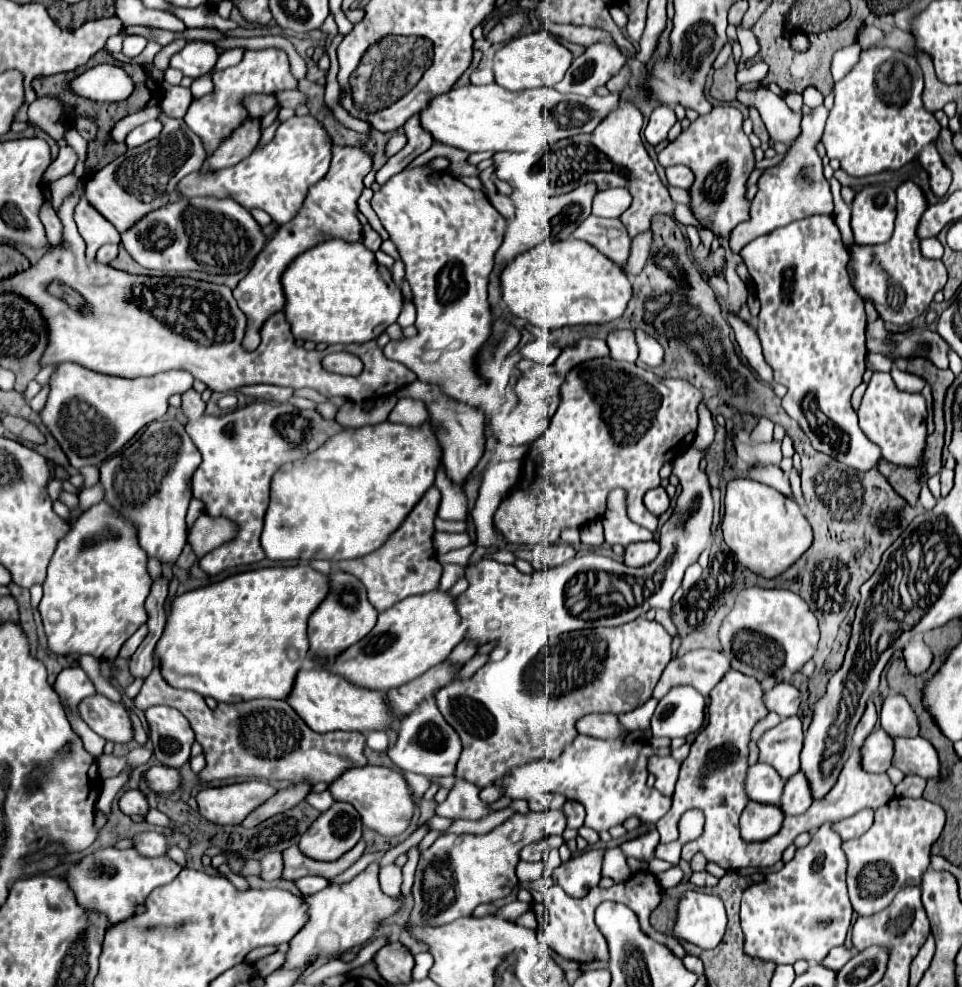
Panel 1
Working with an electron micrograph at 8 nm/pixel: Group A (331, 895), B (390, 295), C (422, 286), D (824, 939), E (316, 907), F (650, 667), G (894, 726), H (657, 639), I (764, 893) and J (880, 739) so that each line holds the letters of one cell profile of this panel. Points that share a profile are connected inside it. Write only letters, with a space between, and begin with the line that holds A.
A E
B
C
D I
F H
G
J

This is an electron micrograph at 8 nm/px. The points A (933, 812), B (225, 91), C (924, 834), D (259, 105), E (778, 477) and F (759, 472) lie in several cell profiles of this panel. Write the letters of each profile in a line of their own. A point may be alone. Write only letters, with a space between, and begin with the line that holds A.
A C
B
D
E F

